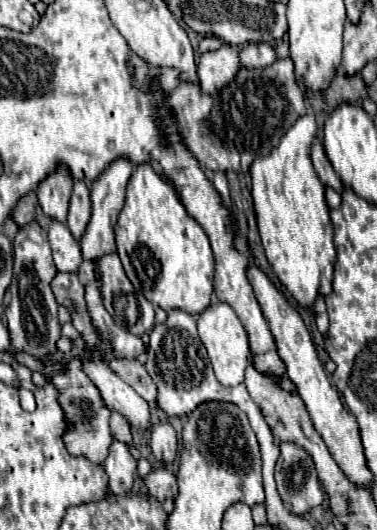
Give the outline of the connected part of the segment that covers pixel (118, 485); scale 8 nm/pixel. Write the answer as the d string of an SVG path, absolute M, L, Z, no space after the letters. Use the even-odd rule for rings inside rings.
M114 439L110 447L110 455L104 463L106 475L108 475L108 493L122 497L130 493L136 473L136 459L130 455L128 445Z

